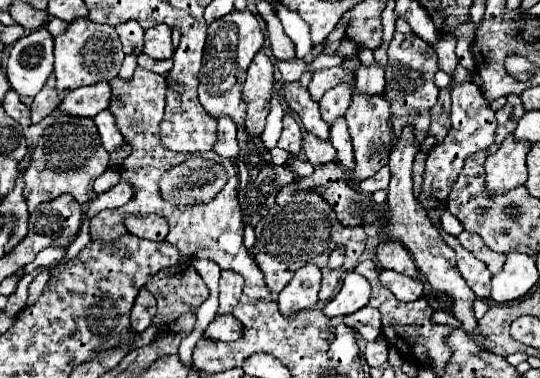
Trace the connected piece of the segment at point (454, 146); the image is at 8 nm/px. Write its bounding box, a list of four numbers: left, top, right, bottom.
[418,80,496,218]

